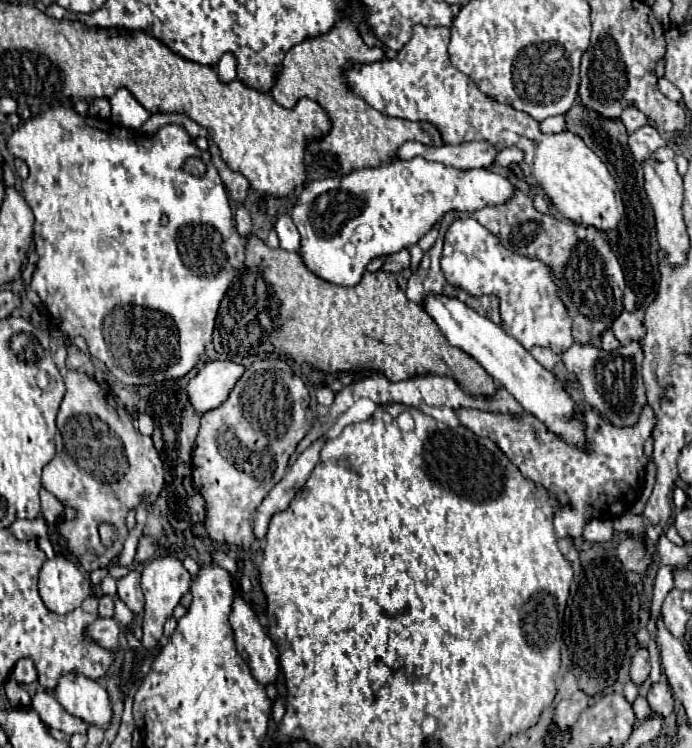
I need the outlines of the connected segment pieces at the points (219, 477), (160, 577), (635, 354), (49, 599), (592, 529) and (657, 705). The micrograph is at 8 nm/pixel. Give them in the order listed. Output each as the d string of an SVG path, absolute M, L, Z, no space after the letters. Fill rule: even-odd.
M257 359L235 383L229 397L201 417L201 427L193 445L193 485L207 501L205 529L215 543L231 543L243 549L253 545L253 513L273 485L281 481L291 453L309 431L311 423L307 419L307 409L311 409L309 389L291 367L281 359Z
M165 555L159 559L151 559L143 567L143 577L141 577L141 589L145 593L145 613L143 613L143 647L151 649L157 645L157 641L163 635L163 625L171 617L175 605L179 605L179 599L189 591L191 577L183 563L175 555Z
M631 341L613 353L597 349L593 343L573 343L571 349L567 349L561 355L561 361L567 367L567 371L577 377L587 403L595 411L599 411L603 417L613 421L613 425L617 427L637 423L637 417L643 405L647 403L645 387L641 379L643 349L639 341Z
M57 555L41 567L39 595L53 613L65 615L91 595L91 583L87 573L75 561Z
M609 519L591 521L591 523L585 527L583 537L587 537L589 541L609 541L609 539L613 537L613 525L611 525Z
M653 683L647 693L647 701L653 713L659 713L667 717L673 711L673 695L669 691L667 683Z

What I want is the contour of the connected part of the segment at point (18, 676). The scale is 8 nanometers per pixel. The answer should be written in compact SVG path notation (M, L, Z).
M19 659L15 663L15 669L13 669L13 679L21 685L29 685L29 683L35 683L37 681L37 669L33 665L33 661L29 659Z

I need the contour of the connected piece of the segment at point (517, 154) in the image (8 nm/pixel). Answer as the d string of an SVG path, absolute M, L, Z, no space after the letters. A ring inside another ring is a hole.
M505 148L496 157L495 164L501 167L508 167L510 163L518 163L523 159L523 152L513 148Z

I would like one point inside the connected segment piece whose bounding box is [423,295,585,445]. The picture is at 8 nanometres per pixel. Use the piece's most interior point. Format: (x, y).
(538, 391)

